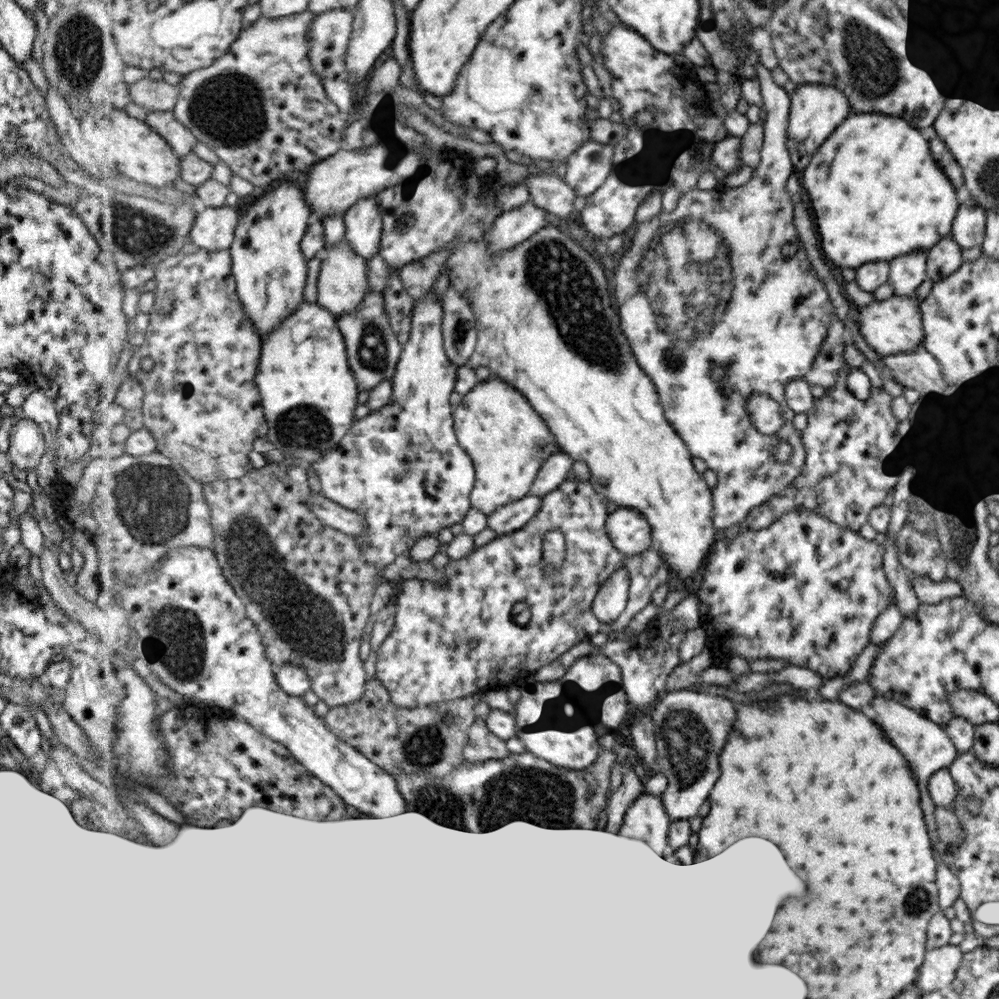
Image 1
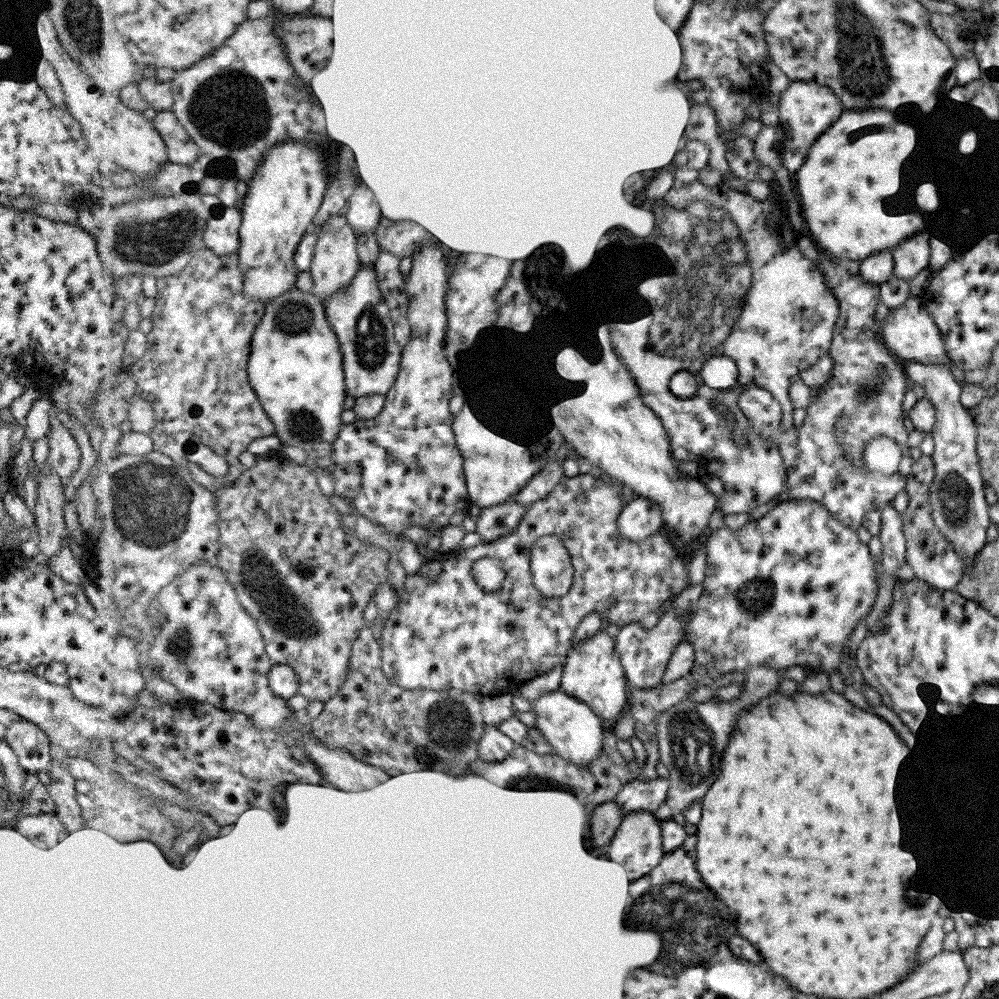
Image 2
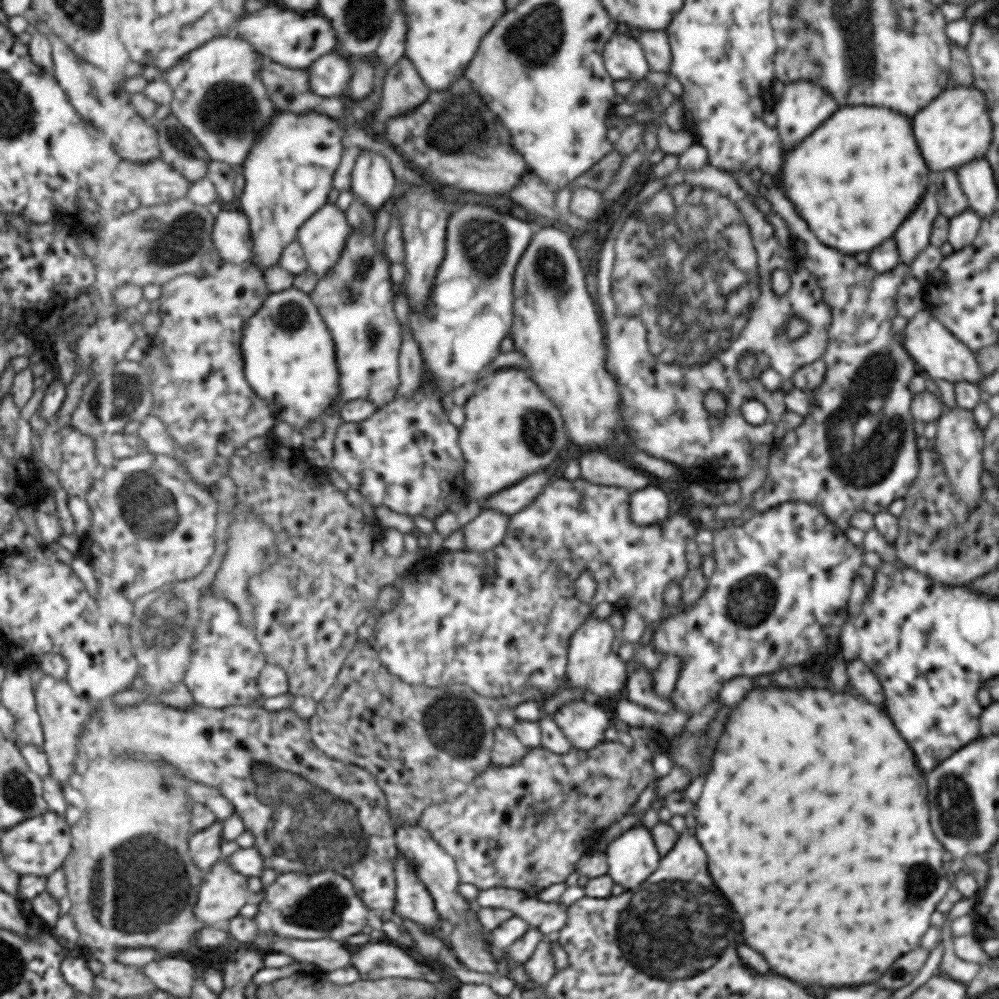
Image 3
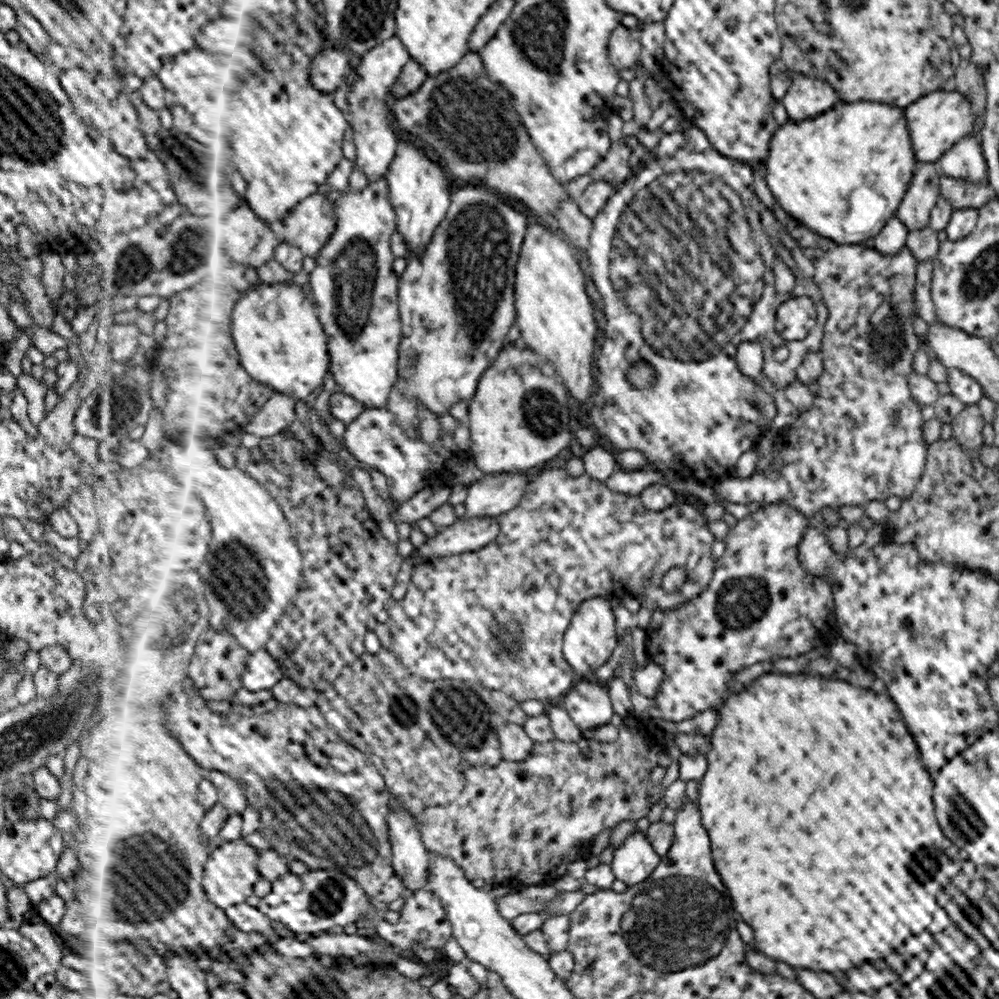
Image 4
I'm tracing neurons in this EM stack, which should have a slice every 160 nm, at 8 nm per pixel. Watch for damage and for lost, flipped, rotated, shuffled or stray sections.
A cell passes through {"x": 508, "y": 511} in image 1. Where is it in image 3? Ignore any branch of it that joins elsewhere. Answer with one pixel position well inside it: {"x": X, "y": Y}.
{"x": 487, "y": 532}

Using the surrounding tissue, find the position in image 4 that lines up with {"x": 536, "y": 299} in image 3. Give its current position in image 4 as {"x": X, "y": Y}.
{"x": 537, "y": 292}

